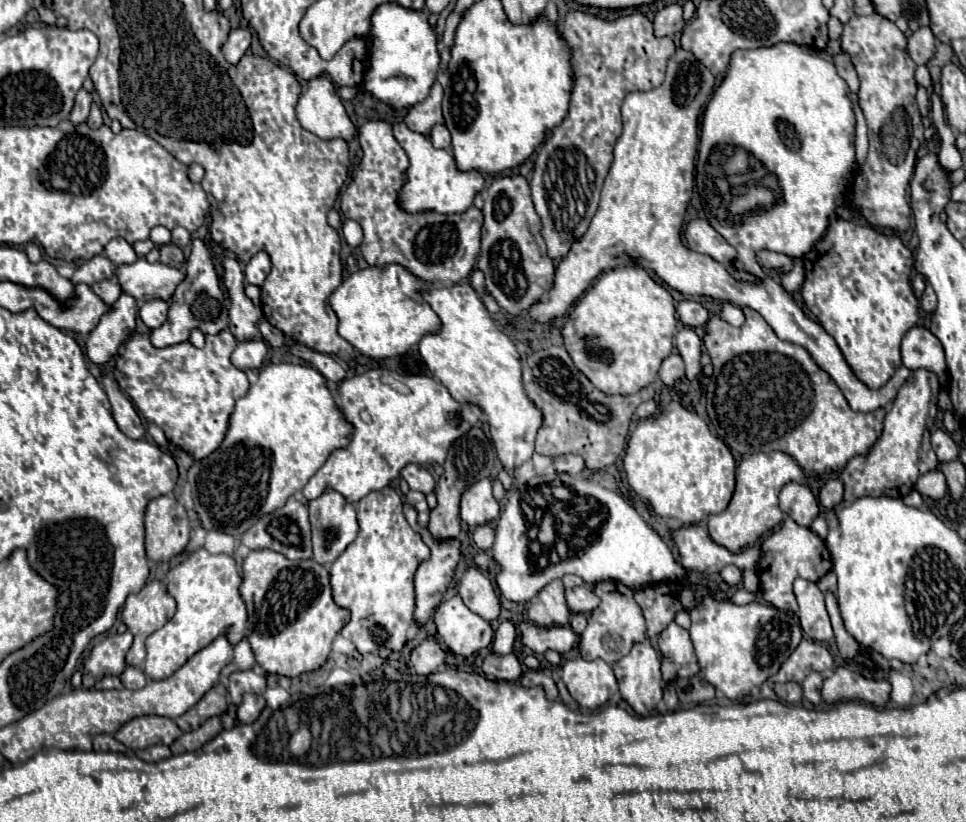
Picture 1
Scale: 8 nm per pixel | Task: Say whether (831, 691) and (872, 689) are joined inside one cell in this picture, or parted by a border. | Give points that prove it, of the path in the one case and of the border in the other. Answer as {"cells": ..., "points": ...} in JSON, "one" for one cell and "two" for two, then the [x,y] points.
{"cells":"one","points":[[852,688]]}

